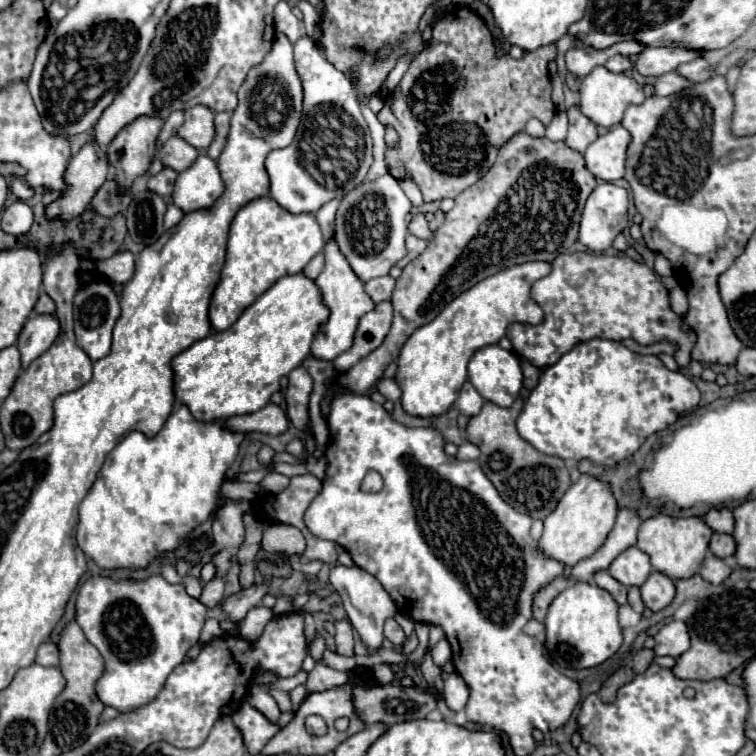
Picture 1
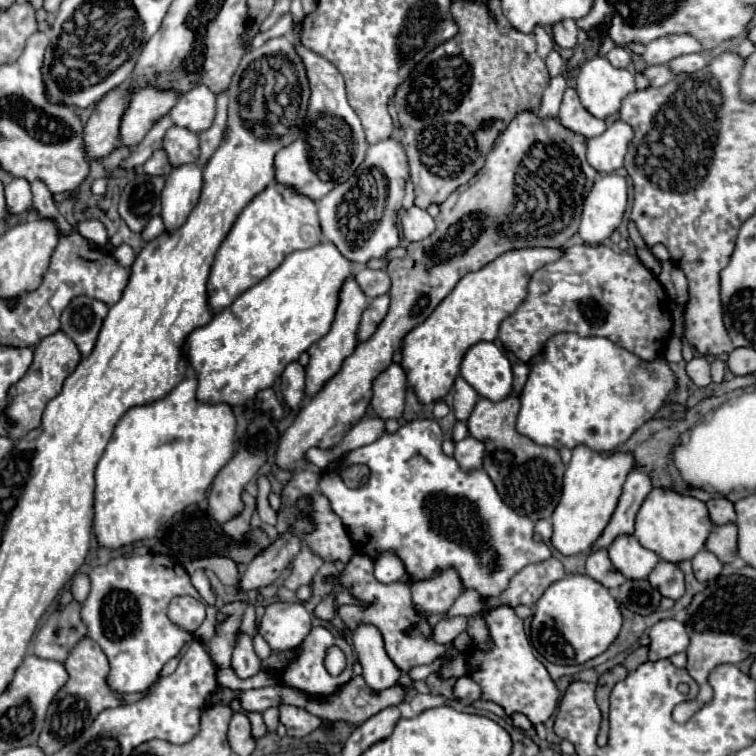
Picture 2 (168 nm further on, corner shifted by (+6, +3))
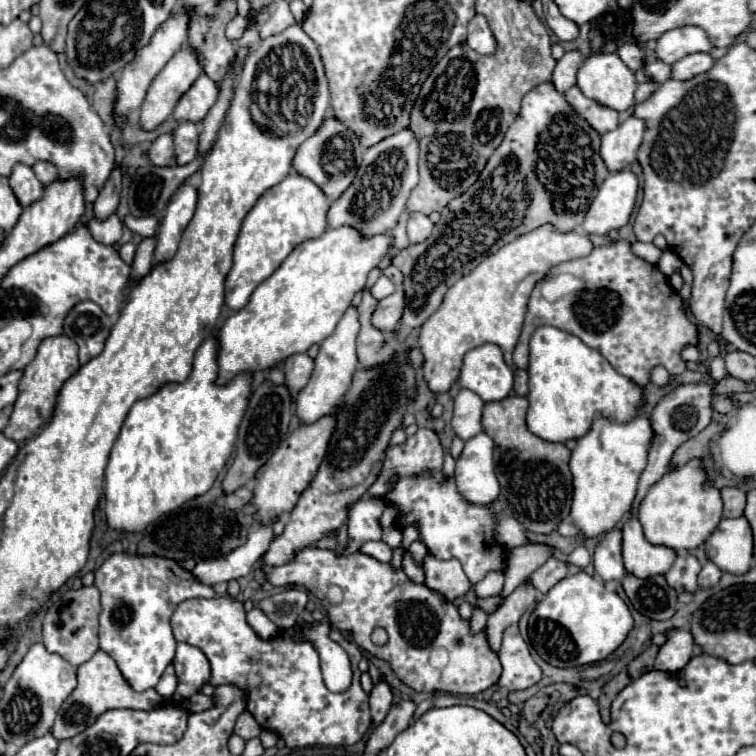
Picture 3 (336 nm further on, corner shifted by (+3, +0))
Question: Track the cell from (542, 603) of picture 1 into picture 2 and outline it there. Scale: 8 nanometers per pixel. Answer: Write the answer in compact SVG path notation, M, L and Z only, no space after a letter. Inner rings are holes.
M550 557L542 563L532 563L530 567L524 567L518 575L514 575L498 597L488 599L486 607L494 609L498 605L534 605L546 591L546 587L562 579L564 575L564 567L556 557Z

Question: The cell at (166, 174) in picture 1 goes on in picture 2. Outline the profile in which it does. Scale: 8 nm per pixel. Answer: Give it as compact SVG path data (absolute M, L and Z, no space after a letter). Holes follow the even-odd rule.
M158 149L152 153L152 157L142 165L142 169L148 175L168 175L172 171L172 165L168 163L168 155L164 149Z

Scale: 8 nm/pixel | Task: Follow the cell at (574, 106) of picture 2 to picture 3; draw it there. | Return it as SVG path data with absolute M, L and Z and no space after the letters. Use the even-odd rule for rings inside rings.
M575 86L571 90L565 92L567 102L573 106L573 110L585 118L585 122L589 122L589 126L593 126L593 130L597 130L599 134L605 134L609 130L615 130L619 120L617 120L617 112L611 108L605 108L601 104L597 104L595 100L589 100L581 94L581 90Z

